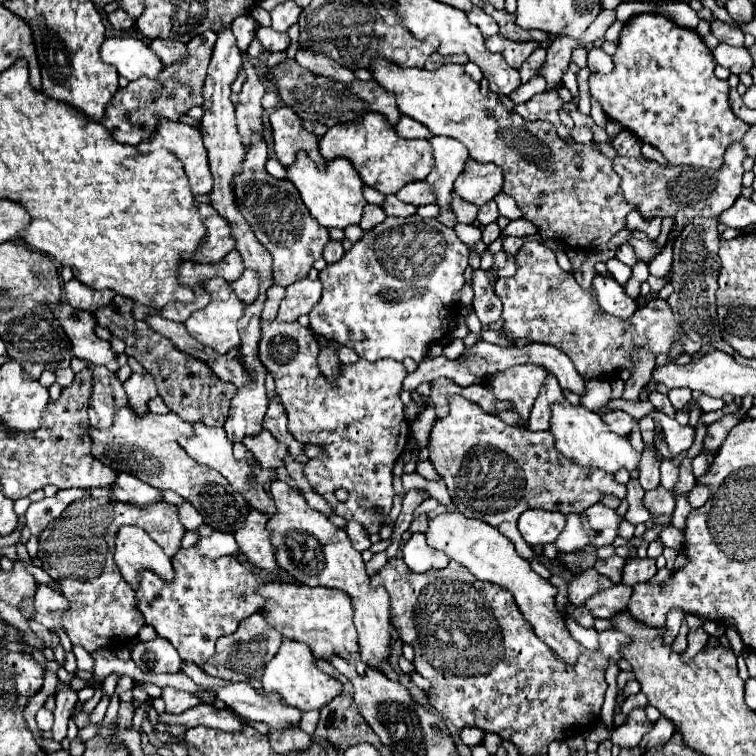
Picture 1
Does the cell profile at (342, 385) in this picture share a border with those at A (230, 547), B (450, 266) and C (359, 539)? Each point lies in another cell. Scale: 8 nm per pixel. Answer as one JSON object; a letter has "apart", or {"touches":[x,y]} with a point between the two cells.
{"A":"apart","B":{"touches":[380,359]},"C":{"touches":[360,524]}}

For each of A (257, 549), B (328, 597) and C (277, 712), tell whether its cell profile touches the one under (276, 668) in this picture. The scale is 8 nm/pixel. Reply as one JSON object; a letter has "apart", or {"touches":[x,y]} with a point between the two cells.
{"A":"apart","B":{"touches":[302,642]},"C":{"touches":[283,700]}}

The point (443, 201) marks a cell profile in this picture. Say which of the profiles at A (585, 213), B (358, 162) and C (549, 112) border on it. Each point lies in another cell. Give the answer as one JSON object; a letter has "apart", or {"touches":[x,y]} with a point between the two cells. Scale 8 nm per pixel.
{"A":{"touches":[456,140]},"B":{"touches":[433,159]},"C":"apart"}

